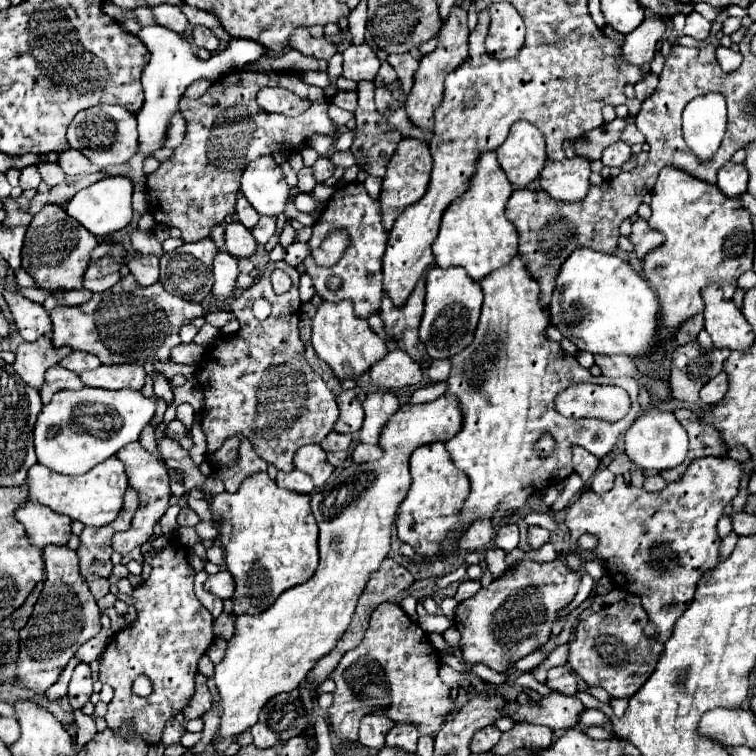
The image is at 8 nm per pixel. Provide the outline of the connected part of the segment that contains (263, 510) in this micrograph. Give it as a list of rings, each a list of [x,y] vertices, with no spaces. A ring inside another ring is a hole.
[[[258,473],[254,477],[248,477],[236,493],[224,491],[220,495],[214,495],[210,509],[214,519],[222,517],[218,525],[222,533],[222,545],[226,551],[226,569],[234,575],[236,581],[236,591],[232,597],[236,615],[256,615],[266,611],[266,607],[274,605],[280,593],[308,581],[314,575],[318,567],[318,525],[310,511],[308,495],[298,495],[280,489],[266,473]]]

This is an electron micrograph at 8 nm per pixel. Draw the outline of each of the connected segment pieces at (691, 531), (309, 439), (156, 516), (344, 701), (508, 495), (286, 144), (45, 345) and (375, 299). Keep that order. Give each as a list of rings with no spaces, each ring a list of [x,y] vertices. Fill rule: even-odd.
[[[702,457],[690,463],[686,473],[682,475],[682,481],[668,483],[666,489],[662,491],[650,493],[646,489],[636,489],[632,485],[626,485],[624,477],[618,475],[614,481],[614,487],[608,493],[596,495],[594,491],[584,491],[566,509],[568,511],[566,525],[570,529],[572,549],[578,555],[582,553],[582,549],[578,549],[578,539],[584,533],[598,537],[598,547],[590,555],[600,557],[606,563],[608,573],[622,589],[628,589],[630,593],[636,593],[640,597],[642,607],[648,613],[650,621],[658,625],[660,633],[654,639],[660,643],[666,643],[670,639],[670,633],[674,631],[674,623],[688,609],[702,573],[718,565],[720,539],[716,533],[716,523],[722,517],[724,507],[738,495],[740,475],[742,475],[742,465],[730,457],[722,457],[722,459]]]
[[[284,261],[278,263],[270,263],[262,277],[258,277],[258,281],[242,291],[242,295],[232,301],[232,313],[238,317],[240,321],[240,331],[236,335],[228,335],[224,337],[220,343],[216,343],[214,347],[210,347],[210,351],[206,353],[206,361],[214,363],[212,367],[202,367],[202,375],[198,375],[198,379],[202,381],[202,391],[206,397],[204,403],[204,413],[202,413],[202,431],[206,435],[206,455],[212,461],[212,455],[224,445],[226,439],[242,433],[254,447],[254,451],[258,453],[258,457],[266,459],[270,465],[276,465],[278,471],[292,471],[294,469],[294,453],[302,447],[302,445],[310,445],[310,443],[320,443],[334,427],[334,423],[338,421],[338,405],[336,405],[336,397],[334,393],[326,387],[326,383],[322,381],[322,377],[312,371],[312,367],[306,363],[304,359],[304,343],[298,337],[298,313],[294,309],[300,309],[302,301],[298,295],[298,281],[300,275],[296,271],[296,267],[290,267]],[[274,269],[282,269],[290,275],[292,279],[292,287],[288,293],[284,295],[276,295],[272,291],[272,283],[270,283],[270,273]],[[256,299],[266,299],[272,303],[272,313],[268,319],[260,321],[254,317],[252,313],[252,303]]]
[[[138,441],[122,447],[116,457],[124,463],[126,467],[126,475],[128,475],[128,483],[130,487],[140,491],[140,507],[132,519],[132,527],[124,533],[116,533],[112,539],[112,549],[118,551],[120,555],[128,555],[134,547],[144,545],[150,537],[152,537],[152,527],[160,521],[160,517],[164,515],[164,511],[168,509],[168,499],[170,499],[170,475],[168,469],[164,465],[164,461],[158,461],[154,455],[150,455],[146,449],[142,449],[142,445]]]
[[[396,603],[378,605],[372,611],[370,627],[362,643],[348,651],[330,673],[330,679],[336,683],[334,703],[328,709],[332,731],[342,741],[356,741],[360,719],[378,713],[396,723],[416,725],[420,735],[436,737],[442,721],[446,721],[450,713],[458,711],[458,705],[450,697],[450,687],[438,677],[438,669],[440,655],[420,625]]]
[[[516,255],[510,265],[496,269],[490,273],[490,277],[484,277],[480,281],[480,287],[484,291],[484,305],[482,305],[482,315],[480,323],[474,335],[474,343],[460,351],[458,355],[452,357],[452,373],[448,377],[448,391],[446,395],[456,395],[460,399],[460,409],[464,415],[464,425],[454,439],[446,441],[446,449],[452,455],[452,461],[456,463],[458,469],[462,469],[472,483],[470,497],[464,505],[464,511],[460,513],[460,521],[466,525],[458,533],[458,537],[446,539],[442,555],[458,547],[460,535],[468,529],[468,525],[488,513],[496,513],[498,509],[522,509],[526,499],[532,493],[540,493],[552,485],[558,485],[572,473],[572,447],[580,445],[586,447],[592,455],[598,459],[606,457],[612,447],[616,445],[618,437],[628,431],[628,427],[634,423],[634,419],[640,415],[640,403],[638,403],[638,383],[630,377],[620,377],[620,379],[608,379],[604,375],[592,377],[588,369],[584,369],[574,355],[566,353],[558,343],[550,341],[546,337],[546,327],[550,325],[550,313],[542,309],[538,295],[538,283],[530,277],[526,267],[520,261],[520,255]],[[572,383],[602,383],[602,385],[618,385],[628,391],[632,399],[632,407],[628,417],[624,417],[618,423],[606,423],[600,419],[568,419],[562,417],[556,407],[554,407],[554,397],[558,391],[566,389]],[[542,435],[552,435],[554,437],[554,451],[550,455],[538,455],[534,451],[536,441]]]
[[[240,73],[212,83],[198,99],[184,97],[180,101],[180,113],[188,123],[184,143],[146,181],[154,221],[158,225],[178,227],[184,243],[208,237],[214,225],[220,225],[234,213],[242,169],[250,161],[272,155],[274,151],[294,153],[312,133],[336,133],[336,125],[330,121],[326,109],[328,101],[322,97],[298,117],[266,113],[256,101],[246,97],[244,75]]]
[[[44,335],[34,343],[22,343],[16,351],[14,371],[34,389],[40,389],[44,383],[46,369],[58,365],[66,355],[70,355],[70,347],[54,347],[50,337]]]
[[[352,182],[336,189],[332,195],[332,201],[326,203],[324,211],[320,213],[320,217],[314,223],[314,233],[312,239],[308,241],[308,245],[320,245],[320,241],[324,241],[324,237],[328,233],[332,233],[334,229],[342,229],[348,233],[350,237],[350,245],[346,249],[346,253],[342,255],[342,259],[328,267],[322,269],[318,265],[314,265],[314,259],[308,257],[304,261],[308,275],[314,281],[314,289],[316,293],[324,299],[324,301],[352,301],[354,303],[354,315],[368,319],[370,315],[380,311],[380,299],[382,299],[382,255],[386,251],[386,241],[388,241],[388,231],[382,227],[382,217],[380,217],[380,201],[372,199],[366,192],[363,183]],[[338,275],[342,277],[342,289],[338,291],[330,291],[326,287],[328,277]]]

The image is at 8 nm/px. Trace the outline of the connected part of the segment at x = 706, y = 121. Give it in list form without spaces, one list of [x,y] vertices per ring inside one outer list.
[[[720,93],[694,97],[682,115],[682,131],[696,157],[708,161],[720,147],[726,131],[726,101]]]

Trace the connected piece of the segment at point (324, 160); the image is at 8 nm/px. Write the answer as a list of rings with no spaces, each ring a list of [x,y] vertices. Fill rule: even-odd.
[[[320,157],[320,159],[314,163],[312,169],[314,169],[314,177],[316,177],[318,183],[326,181],[326,179],[332,177],[332,173],[334,173],[334,165],[332,165],[332,161],[330,161],[328,157]]]

